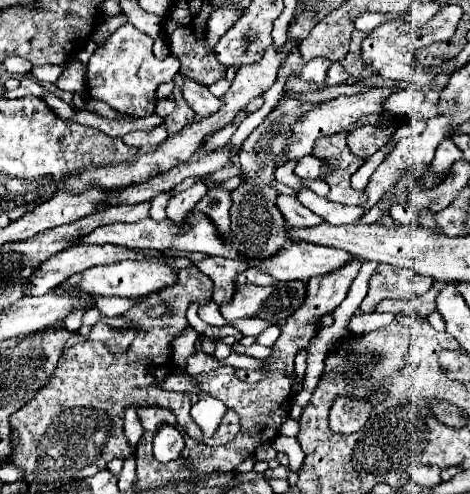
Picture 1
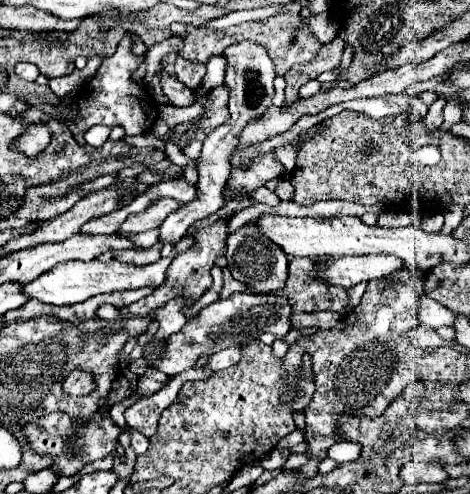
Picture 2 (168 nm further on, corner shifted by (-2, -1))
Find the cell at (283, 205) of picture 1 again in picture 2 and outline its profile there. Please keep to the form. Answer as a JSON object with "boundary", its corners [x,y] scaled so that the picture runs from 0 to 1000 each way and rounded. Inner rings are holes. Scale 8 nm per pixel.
{"boundary":[[[557,377],[557,381],[549,381],[540,389],[540,409],[557,409],[557,413],[570,413],[570,417],[591,417],[596,401],[579,385],[570,385],[570,381]]]}

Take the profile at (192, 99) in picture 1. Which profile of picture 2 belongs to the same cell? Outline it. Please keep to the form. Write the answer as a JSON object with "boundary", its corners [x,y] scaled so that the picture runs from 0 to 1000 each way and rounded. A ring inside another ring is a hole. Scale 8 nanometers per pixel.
{"boundary":[[[349,150],[345,158],[345,186],[357,194],[362,211],[370,215],[409,215],[417,206],[413,182],[391,174],[383,162],[374,162],[362,150]]]}

